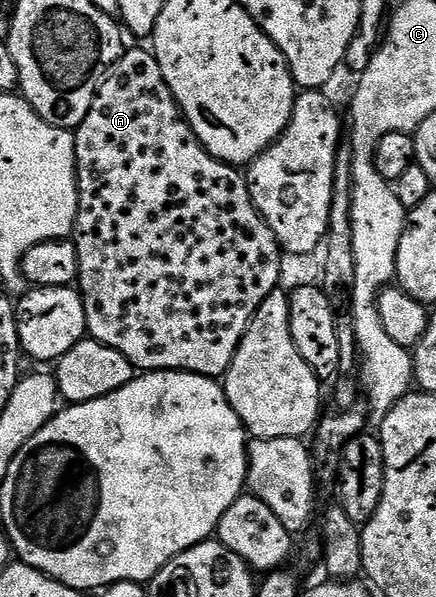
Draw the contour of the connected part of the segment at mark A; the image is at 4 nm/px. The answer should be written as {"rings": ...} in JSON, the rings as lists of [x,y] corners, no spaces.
{"rings":[[[125,48],[116,64],[109,69],[108,76],[101,81],[86,119],[74,130],[78,215],[70,239],[75,243],[78,255],[78,288],[82,303],[86,307],[87,336],[126,355],[126,359],[130,359],[130,363],[140,371],[162,373],[169,369],[220,379],[227,374],[252,316],[256,314],[258,307],[262,307],[262,299],[266,299],[266,295],[270,295],[270,291],[279,286],[282,250],[274,231],[270,231],[270,227],[264,222],[264,216],[256,210],[245,174],[237,166],[211,157],[204,150],[162,75],[156,54],[147,48],[144,49]]]}

